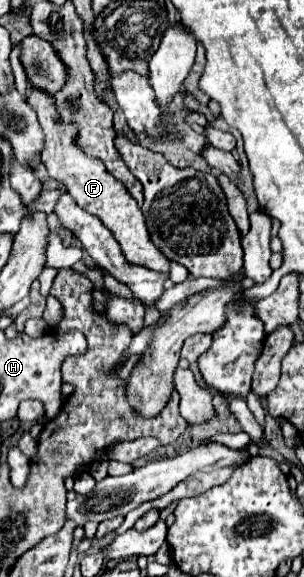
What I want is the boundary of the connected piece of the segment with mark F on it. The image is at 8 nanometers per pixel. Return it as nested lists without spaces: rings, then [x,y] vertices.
[[[31,88],[31,98],[27,98],[27,102],[37,112],[37,118],[39,118],[43,136],[45,136],[41,160],[43,160],[49,176],[59,180],[61,184],[65,184],[67,192],[73,196],[73,200],[83,210],[87,210],[89,214],[103,220],[103,224],[113,232],[115,240],[121,244],[121,250],[129,262],[147,266],[157,272],[167,272],[169,260],[151,242],[149,232],[145,228],[145,218],[137,206],[137,200],[131,198],[127,188],[123,188],[123,184],[119,184],[119,180],[115,180],[107,172],[107,168],[101,164],[101,160],[91,158],[83,152],[83,148],[77,144],[75,124],[63,124],[59,110],[55,106],[55,98],[51,94],[47,94],[45,90]]]

